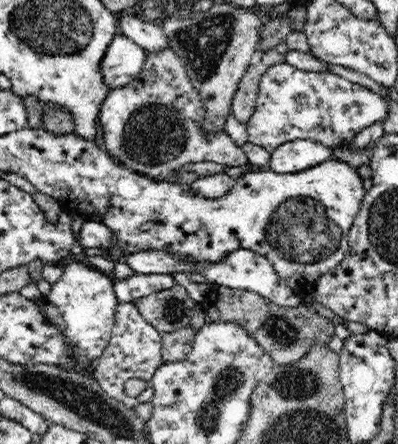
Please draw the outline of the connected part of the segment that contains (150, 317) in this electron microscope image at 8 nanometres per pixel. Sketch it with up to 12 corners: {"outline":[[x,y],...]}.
{"outline":[[181,285],[134,305],[162,334],[190,325],[197,304]]}

